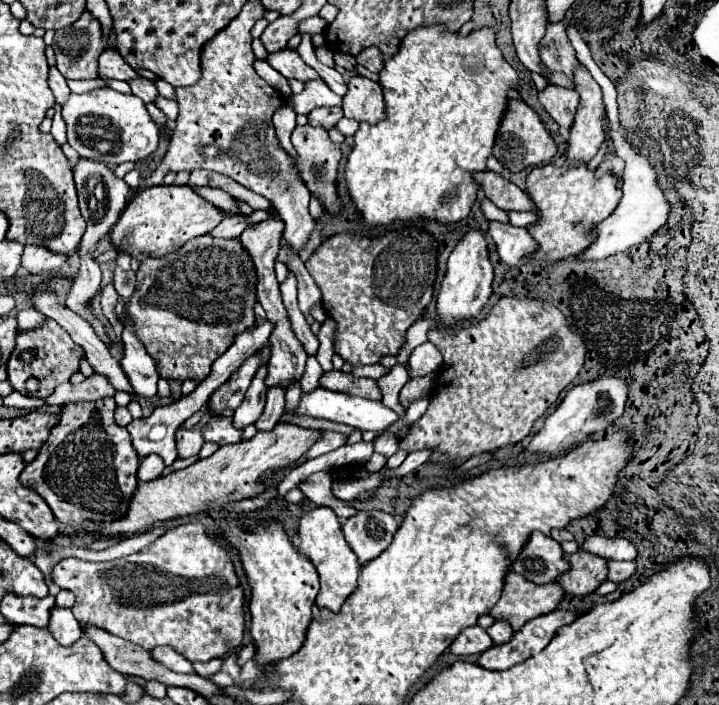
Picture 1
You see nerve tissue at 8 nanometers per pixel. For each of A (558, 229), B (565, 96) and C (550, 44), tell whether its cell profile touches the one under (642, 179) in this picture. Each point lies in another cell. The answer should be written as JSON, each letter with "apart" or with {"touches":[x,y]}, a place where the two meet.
{"A":{"touches":[603,218]},"B":"apart","C":{"touches":[570,43]}}

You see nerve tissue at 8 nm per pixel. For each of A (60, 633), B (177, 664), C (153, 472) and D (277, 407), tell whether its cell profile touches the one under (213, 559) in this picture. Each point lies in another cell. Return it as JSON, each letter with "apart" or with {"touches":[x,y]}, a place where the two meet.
{"A":{"touches":[75,617]},"B":{"touches":[173,649]},"C":"apart","D":"apart"}

